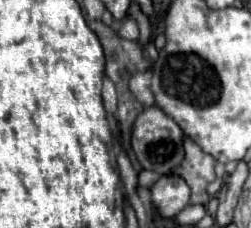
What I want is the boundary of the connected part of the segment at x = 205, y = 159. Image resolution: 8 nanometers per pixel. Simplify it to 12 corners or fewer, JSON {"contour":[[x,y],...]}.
{"contour":[[191,138],[173,170],[191,186],[191,204],[207,204],[215,158]]}

